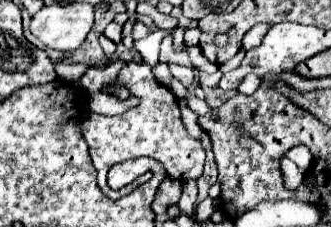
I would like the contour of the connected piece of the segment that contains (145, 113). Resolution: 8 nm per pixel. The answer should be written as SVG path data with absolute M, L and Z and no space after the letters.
M134 61L124 63L116 81L106 85L102 91L116 93L122 87L132 91L132 95L140 97L138 107L134 107L118 117L104 117L98 113L88 113L80 125L82 135L90 147L90 157L94 161L96 171L98 171L98 187L102 189L102 193L110 199L120 199L120 197L132 193L138 185L146 183L152 177L152 173L144 173L130 187L124 187L118 191L112 191L106 185L106 173L112 165L122 163L126 159L136 159L142 155L158 159L164 165L168 177L172 177L172 179L182 179L182 181L198 179L202 175L202 167L204 167L204 147L198 139L192 139L188 135L188 131L184 129L178 99L172 95L172 91L156 81L156 77L148 65L138 65Z

